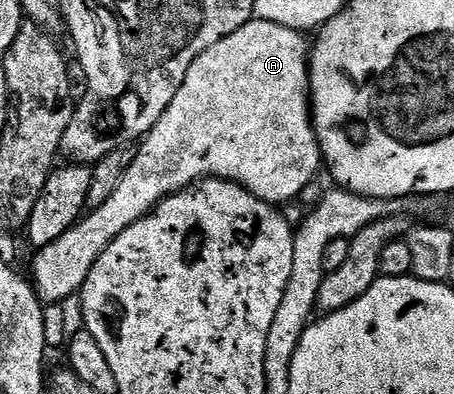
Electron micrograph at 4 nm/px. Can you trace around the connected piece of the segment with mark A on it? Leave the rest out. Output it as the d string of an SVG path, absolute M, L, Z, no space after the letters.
M257 18L248 21L244 26L240 26L240 30L236 30L236 34L228 34L228 38L220 38L220 42L216 42L216 46L204 50L204 54L200 54L200 58L196 58L196 62L192 62L192 66L184 78L184 86L180 86L180 90L176 90L176 98L172 98L172 106L168 106L168 110L164 110L160 122L156 122L156 126L152 126L150 133L137 145L138 153L132 162L132 167L129 168L128 174L124 174L124 178L120 178L120 186L116 186L112 198L108 198L108 202L104 202L104 206L87 211L77 224L70 227L60 238L56 238L56 242L37 249L33 253L34 276L32 275L32 283L35 292L38 294L38 299L47 305L57 304L67 300L69 296L81 293L82 284L88 278L96 258L100 258L100 254L104 254L104 250L108 250L108 246L116 238L120 238L120 234L124 234L124 230L128 230L128 226L132 226L138 220L151 215L155 206L172 195L173 192L180 192L183 188L198 183L199 180L207 178L230 180L234 184L244 186L255 196L275 206L285 206L297 201L301 197L304 186L315 183L317 176L314 175L317 174L318 167L321 169L324 164L322 151L318 145L318 136L314 133L314 121L312 119L312 101L310 99L311 51L311 41L303 33L292 30L288 26L280 26L276 22L268 22Z

